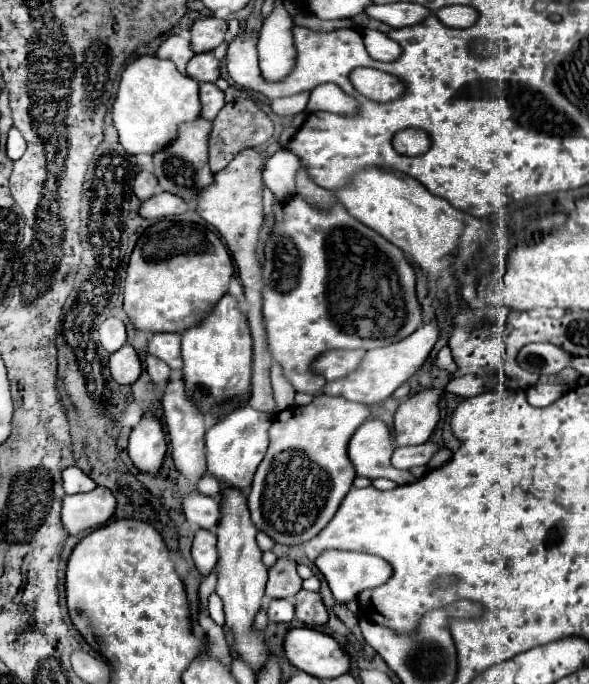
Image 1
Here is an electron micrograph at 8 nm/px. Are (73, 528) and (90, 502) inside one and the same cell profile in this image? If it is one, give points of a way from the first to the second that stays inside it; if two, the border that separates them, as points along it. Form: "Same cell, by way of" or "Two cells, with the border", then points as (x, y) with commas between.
Same cell, by way of (86, 515)

